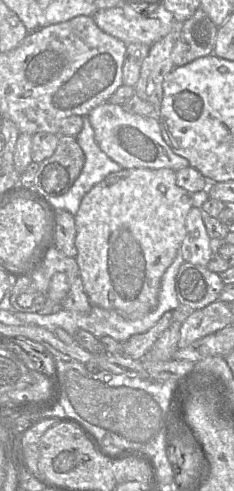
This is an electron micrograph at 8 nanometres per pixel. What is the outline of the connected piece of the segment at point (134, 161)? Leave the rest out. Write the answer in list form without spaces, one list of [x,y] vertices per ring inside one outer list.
[[[105,102],[94,108],[87,117],[97,145],[122,168],[169,168],[177,171],[189,166],[188,160],[175,154],[165,142],[157,116],[129,113],[121,105]]]

